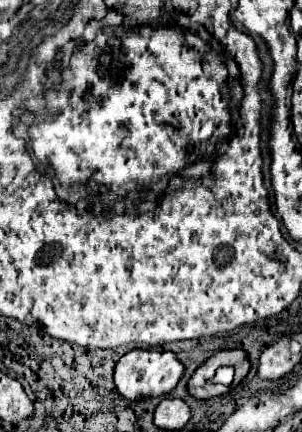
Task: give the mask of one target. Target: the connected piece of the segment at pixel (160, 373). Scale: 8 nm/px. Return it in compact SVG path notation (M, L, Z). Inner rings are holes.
M133 349L119 359L115 367L115 385L117 385L117 391L129 401L161 397L161 395L171 393L177 387L179 379L183 377L183 371L185 371L183 363L171 351Z

